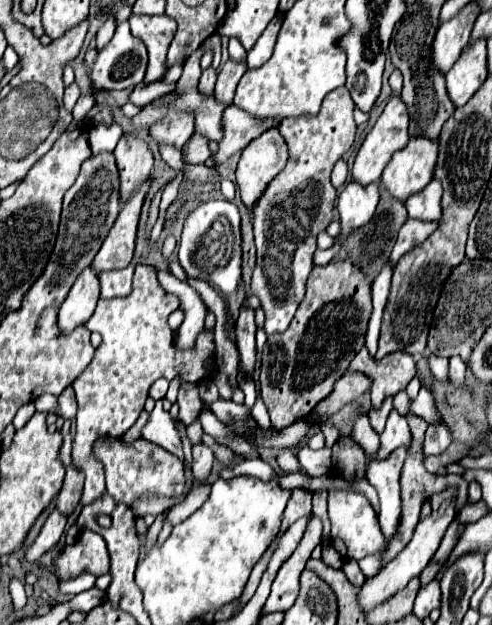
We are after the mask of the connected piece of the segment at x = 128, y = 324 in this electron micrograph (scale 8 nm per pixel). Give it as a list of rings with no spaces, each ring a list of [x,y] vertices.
[[[137,265],[131,293],[115,299],[99,299],[93,317],[87,321],[87,329],[99,331],[103,341],[95,351],[89,367],[81,373],[79,379],[73,381],[79,411],[75,419],[71,459],[73,465],[85,473],[85,489],[79,501],[81,507],[93,503],[105,493],[103,465],[99,465],[91,453],[93,441],[99,435],[121,437],[143,411],[147,391],[155,379],[165,377],[171,381],[175,375],[181,375],[181,381],[197,383],[205,377],[205,359],[211,351],[215,351],[213,333],[203,331],[197,337],[193,351],[179,351],[173,343],[173,331],[167,325],[169,313],[177,307],[177,295],[167,293],[161,287],[157,269],[153,265]]]

